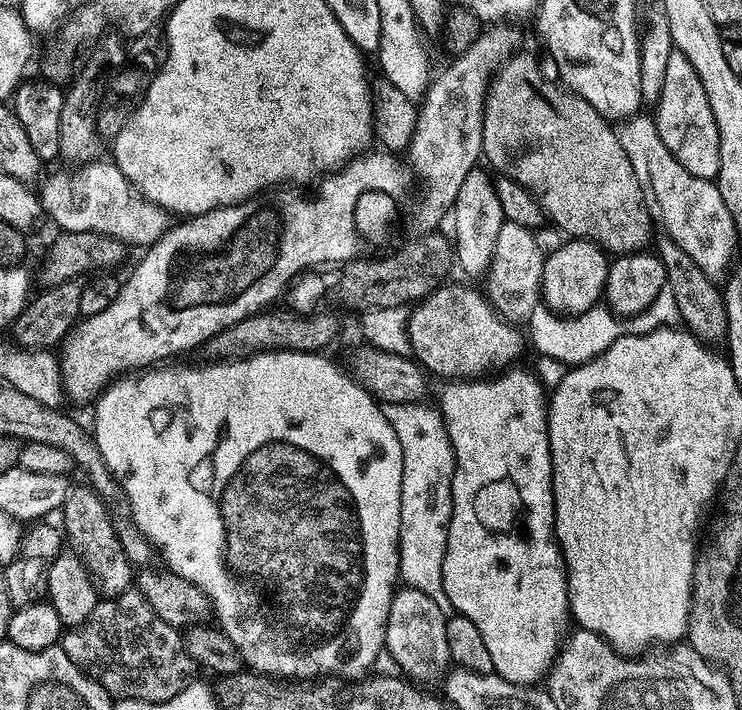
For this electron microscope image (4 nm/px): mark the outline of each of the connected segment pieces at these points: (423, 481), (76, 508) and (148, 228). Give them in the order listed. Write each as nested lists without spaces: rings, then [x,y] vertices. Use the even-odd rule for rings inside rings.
[[[405,402],[403,404],[384,404],[383,410],[390,426],[394,426],[394,434],[398,434],[398,442],[402,446],[402,494],[400,495],[400,575],[399,579],[409,588],[422,590],[426,598],[430,598],[445,614],[451,613],[453,607],[446,598],[444,587],[442,586],[442,558],[446,554],[446,538],[448,537],[448,527],[452,517],[452,479],[456,469],[456,455],[452,449],[452,443],[448,440],[448,431],[444,429],[444,420],[441,419],[439,411],[435,407],[427,408],[424,402]]]
[[[73,483],[65,496],[62,507],[63,535],[67,542],[69,540],[72,543],[69,544],[71,551],[75,552],[76,557],[83,562],[92,576],[97,593],[104,598],[117,596],[133,587],[134,566],[126,558],[126,550],[122,550],[122,542],[118,542],[118,534],[112,525],[112,513],[109,512],[108,505],[100,499],[96,491],[88,487],[87,483],[79,483]]]
[[[93,159],[81,163],[73,172],[56,172],[43,177],[44,185],[38,188],[44,215],[65,233],[97,232],[124,241],[127,245],[147,246],[160,238],[170,227],[169,213],[149,203],[129,184],[122,170],[111,159]]]

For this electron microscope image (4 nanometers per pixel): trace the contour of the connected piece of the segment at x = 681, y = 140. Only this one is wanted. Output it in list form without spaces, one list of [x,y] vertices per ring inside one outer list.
[[[673,50],[670,54],[670,63],[666,65],[666,82],[662,82],[662,94],[654,105],[654,119],[666,150],[670,150],[670,154],[674,154],[674,158],[690,174],[710,181],[719,177],[718,126],[714,122],[710,102],[706,102],[706,90],[702,90],[702,82],[698,82],[694,66],[690,66],[681,52]]]

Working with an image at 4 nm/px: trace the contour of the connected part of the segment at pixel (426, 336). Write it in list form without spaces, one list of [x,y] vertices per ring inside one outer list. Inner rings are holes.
[[[452,283],[441,284],[407,313],[407,335],[416,363],[431,375],[433,372],[448,376],[444,378],[480,378],[517,361],[514,359],[524,344],[526,348],[525,333],[508,323],[481,289],[479,292],[468,284]]]

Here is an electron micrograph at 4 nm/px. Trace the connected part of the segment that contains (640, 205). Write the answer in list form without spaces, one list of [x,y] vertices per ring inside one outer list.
[[[524,51],[507,57],[489,79],[482,118],[483,159],[489,160],[499,175],[509,176],[526,189],[540,203],[541,213],[547,219],[549,216],[565,232],[565,237],[594,240],[609,254],[647,249],[654,236],[654,216],[646,203],[644,188],[634,174],[634,166],[630,166],[630,158],[622,150],[617,129],[611,128],[609,117],[594,110],[586,98],[568,91],[555,79],[547,80],[540,73],[539,62]]]

